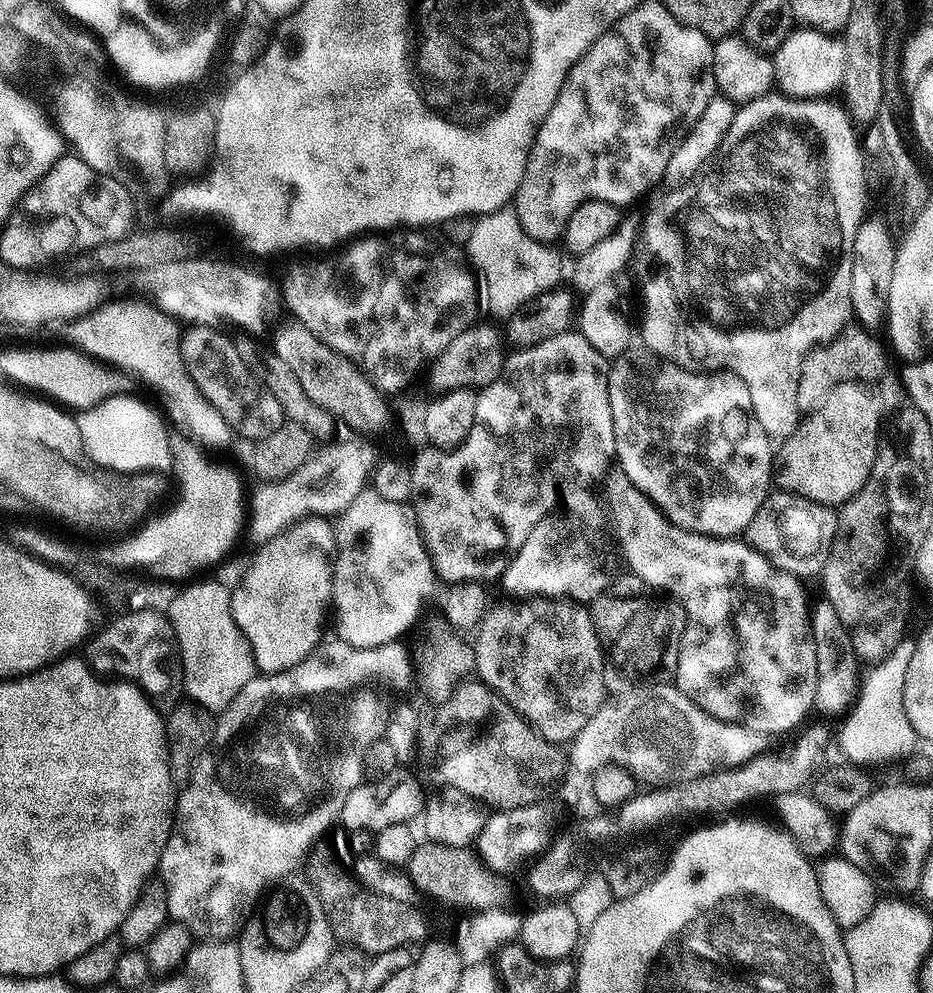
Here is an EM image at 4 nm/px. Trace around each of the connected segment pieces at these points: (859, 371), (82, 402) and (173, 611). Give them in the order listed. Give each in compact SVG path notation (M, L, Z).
M849 326L849 327L845 328L843 332L840 332L840 333L837 334L837 336L833 337L832 340L827 341L827 343L825 343L823 346L817 346L817 347L814 347L814 348L812 348L811 350L808 351L808 353L806 354L806 358L805 358L804 361L802 362L802 374L801 374L800 377L798 378L798 406L800 407L800 409L802 409L802 410L815 410L815 409L819 408L820 405L824 403L824 399L827 398L828 395L830 394L830 390L834 390L834 389L837 388L840 384L846 384L846 383L849 383L849 382L872 382L872 381L868 381L868 380L880 380L880 379L883 378L883 376L884 376L884 371L886 371L887 368L888 368L888 356L889 356L889 353L886 351L885 345L882 343L882 340L881 340L881 344L882 344L882 345L880 345L880 340L879 340L879 338L876 337L876 336L871 336L871 334L868 333L868 332L871 332L871 331L869 331L869 329L868 329L867 327L864 327L864 326Z
M48 346L45 352L19 352L13 357L17 364L13 367L10 380L13 385L19 386L24 390L31 390L36 394L43 394L51 398L57 405L63 406L68 410L81 410L89 406L90 402L106 400L111 396L123 396L133 391L132 384L134 380L129 373L123 370L117 370L95 358L74 349L72 346Z
M204 580L189 588L181 587L166 609L166 615L172 623L176 642L180 645L180 665L184 667L182 688L185 693L188 691L187 699L201 704L213 714L219 713L227 708L242 686L246 686L246 682L250 682L258 672L256 660L252 657L252 647L232 617L232 588L216 580Z

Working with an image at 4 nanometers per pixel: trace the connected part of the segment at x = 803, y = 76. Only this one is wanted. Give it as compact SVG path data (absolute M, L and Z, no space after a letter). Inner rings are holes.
M800 26L776 49L772 56L772 65L776 75L775 87L783 95L794 100L819 100L841 91L847 68L846 50L842 40L835 35Z

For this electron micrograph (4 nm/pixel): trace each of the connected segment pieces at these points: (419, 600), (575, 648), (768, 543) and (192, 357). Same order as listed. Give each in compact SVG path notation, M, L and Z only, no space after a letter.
M365 490L358 494L358 498L354 498L354 502L350 502L346 511L339 513L334 531L336 550L332 565L330 608L333 613L336 611L335 639L359 648L377 648L399 641L400 635L417 623L424 602L438 585L432 560L428 556L424 539L420 537L420 523L416 521L415 507L402 502L389 502L382 498L382 494Z
M528 598L532 600L508 600L505 604L493 603L489 607L488 613L482 618L480 627L475 629L474 651L476 654L475 675L479 677L483 683L494 691L500 693L512 708L523 716L540 735L545 736L553 744L560 746L565 742L575 740L577 734L582 730L582 726L586 726L586 722L590 722L590 718L594 718L594 714L604 705L606 693L604 693L604 664L606 668L606 657L604 648L600 645L598 634L592 625L592 613L583 603L569 600L567 598Z
M772 490L762 506L758 506L758 514L750 518L750 526L744 528L742 536L755 552L762 554L778 570L797 578L819 577L824 557L834 542L836 518L837 513L831 507L815 504L793 492Z
M193 324L183 329L180 338L180 353L184 359L190 378L198 390L226 418L237 437L245 436L248 442L261 440L278 430L282 423L282 413L278 398L265 392L254 379L244 359L238 354L233 337L220 336L221 329L207 324Z

